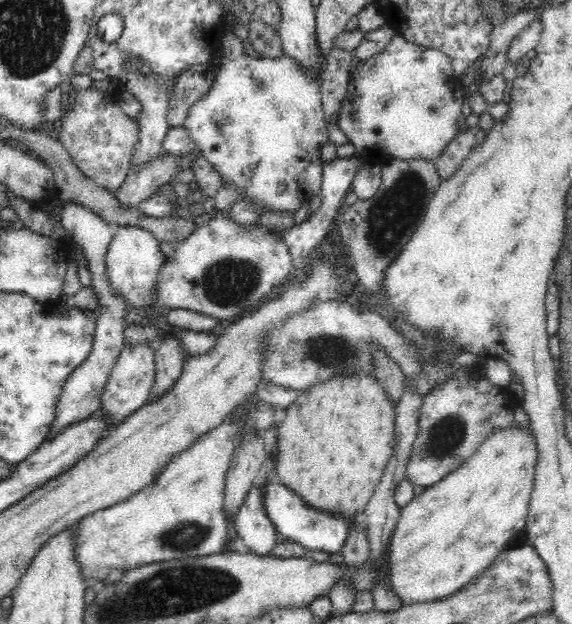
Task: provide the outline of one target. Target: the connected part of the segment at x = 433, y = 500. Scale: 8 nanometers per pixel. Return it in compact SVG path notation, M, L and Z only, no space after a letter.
M513 422L509 427L490 433L462 466L449 472L440 482L415 496L402 507L388 548L390 587L404 606L446 600L486 571L514 536L525 531L529 513L535 466L536 439L532 429L524 430Z

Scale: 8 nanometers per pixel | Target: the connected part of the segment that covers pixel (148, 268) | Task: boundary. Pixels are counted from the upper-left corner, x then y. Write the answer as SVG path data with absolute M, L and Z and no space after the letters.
M117 227L111 235L110 244L105 256L105 275L107 283L114 294L117 294L133 310L146 310L156 306L156 282L166 256L160 249L156 237L140 227Z

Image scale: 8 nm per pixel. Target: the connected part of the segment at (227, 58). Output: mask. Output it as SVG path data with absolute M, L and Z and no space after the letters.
M226 32L220 38L220 46L222 46L220 56L223 56L224 60L222 60L222 64L218 65L214 83L204 97L201 97L195 104L190 105L188 116L183 126L186 128L190 139L194 141L195 147L200 149L200 154L208 159L208 162L214 166L214 170L220 174L222 186L235 184L235 186L239 187L239 190L241 190L240 202L242 200L258 202L262 206L262 215L270 210L284 210L294 214L298 208L307 207L314 196L320 197L322 190L323 161L320 155L324 144L330 141L328 139L327 127L325 126L326 119L324 118L324 111L322 111L321 84L323 81L324 73L322 73L322 70L324 70L324 67L321 67L321 70L317 71L319 72L318 77L312 77L312 75L306 73L306 69L302 69L302 65L298 65L298 62L286 54L278 59L260 57L260 55L258 55L258 59L252 58L244 53L243 41L236 37L234 32Z

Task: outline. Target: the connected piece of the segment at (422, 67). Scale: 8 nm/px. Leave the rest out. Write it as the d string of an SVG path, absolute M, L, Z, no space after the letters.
M395 34L383 52L366 61L358 61L353 55L353 61L357 61L358 66L350 75L346 97L338 110L337 125L348 137L348 142L355 146L354 156L367 163L418 157L438 159L459 131L458 119L465 101L464 88L460 78L454 75L450 57L438 49L412 44Z

